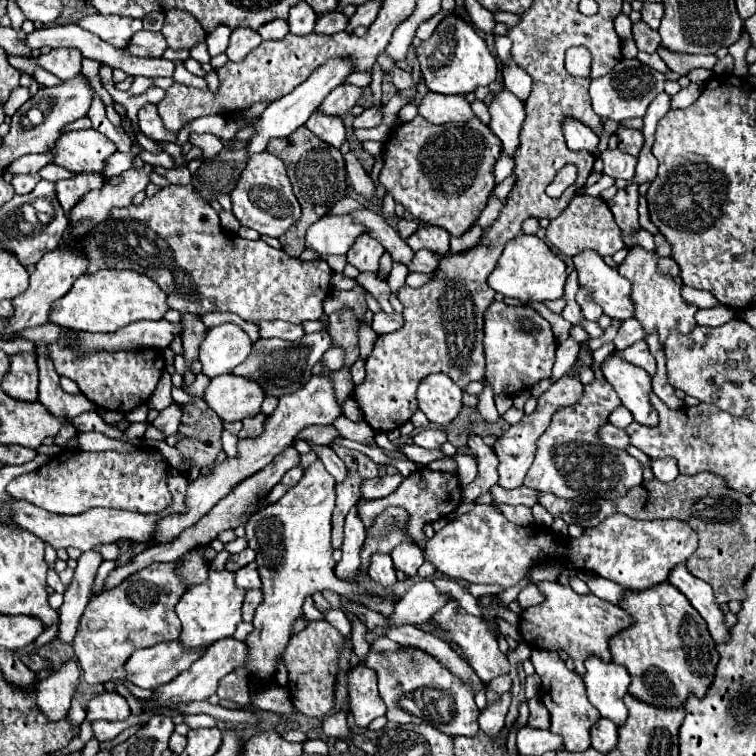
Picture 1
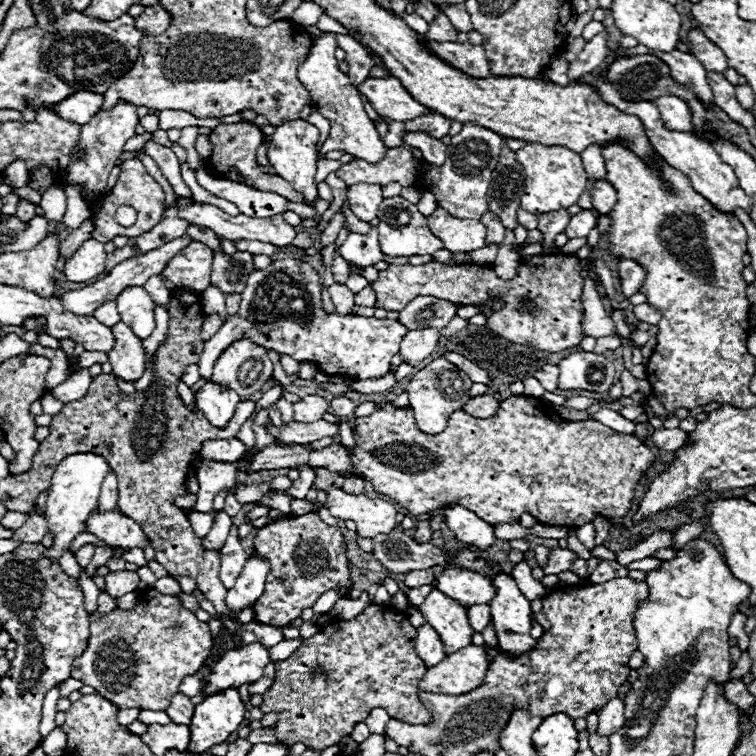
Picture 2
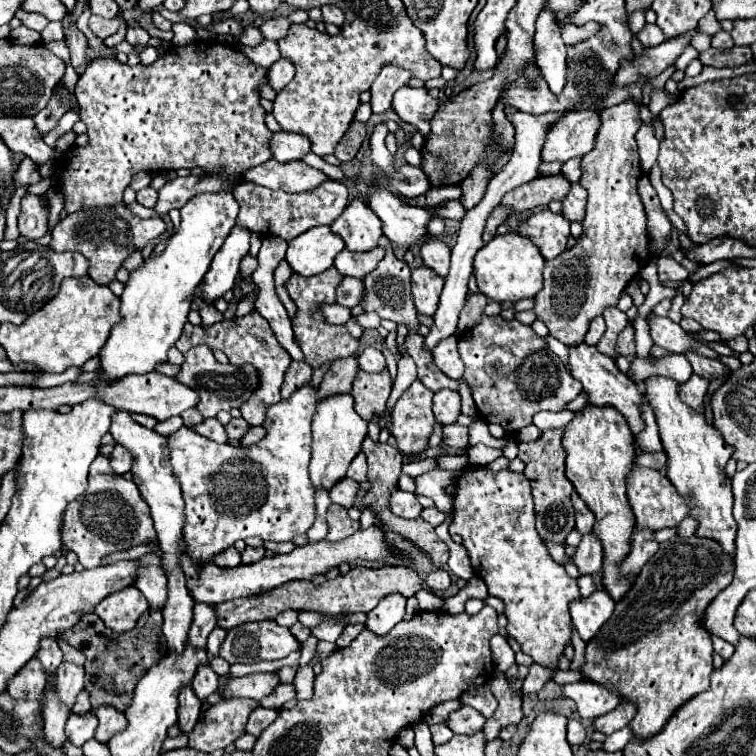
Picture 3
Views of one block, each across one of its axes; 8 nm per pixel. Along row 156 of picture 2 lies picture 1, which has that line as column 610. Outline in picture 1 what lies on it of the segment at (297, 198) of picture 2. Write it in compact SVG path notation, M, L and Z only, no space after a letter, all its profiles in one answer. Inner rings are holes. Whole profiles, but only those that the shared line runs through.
M574 196L570 206L556 220L550 222L550 226L546 228L546 236L552 242L552 246L566 256L576 256L582 250L594 250L604 258L624 248L620 228L614 222L614 216L608 204L598 196Z

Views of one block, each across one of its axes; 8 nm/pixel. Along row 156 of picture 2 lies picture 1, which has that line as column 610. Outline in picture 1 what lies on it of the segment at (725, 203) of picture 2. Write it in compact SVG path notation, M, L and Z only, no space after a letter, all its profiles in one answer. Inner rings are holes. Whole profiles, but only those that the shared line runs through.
M592 656L586 660L584 684L588 688L588 700L600 716L612 720L616 726L622 726L628 718L628 710L622 700L630 686L626 668L614 662L604 664L600 658Z

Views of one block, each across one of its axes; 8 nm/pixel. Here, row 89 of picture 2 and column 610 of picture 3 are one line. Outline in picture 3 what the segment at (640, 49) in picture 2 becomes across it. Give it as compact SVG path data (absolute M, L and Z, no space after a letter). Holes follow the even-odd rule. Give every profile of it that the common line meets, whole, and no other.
M590 680L578 684L566 684L562 694L576 702L578 714L582 718L590 718L590 720L610 712L620 704L620 696L616 696L616 692L608 692L604 684L596 684Z

